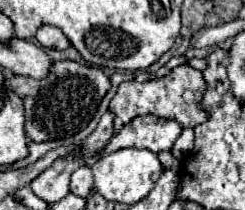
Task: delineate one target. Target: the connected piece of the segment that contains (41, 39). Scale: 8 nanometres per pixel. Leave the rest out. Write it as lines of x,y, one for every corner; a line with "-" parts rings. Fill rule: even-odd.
49,24
41,26
41,28
37,30
35,38
37,38
37,42
39,42
43,48
53,48
53,50
65,50
65,48
69,48
69,40
65,38
65,34
63,34
59,28
49,26

